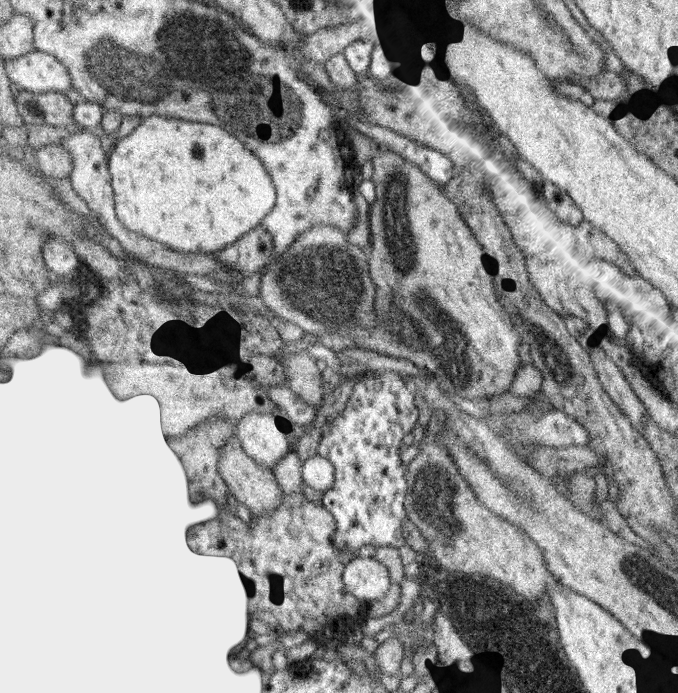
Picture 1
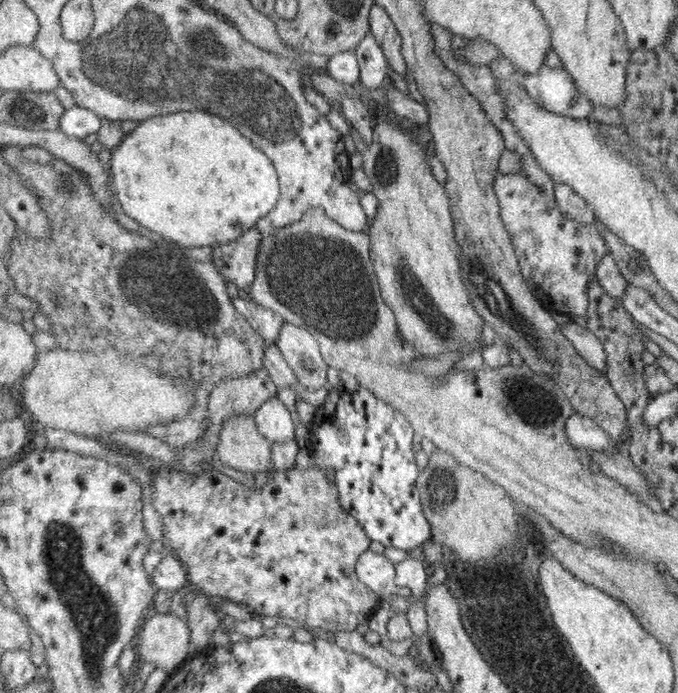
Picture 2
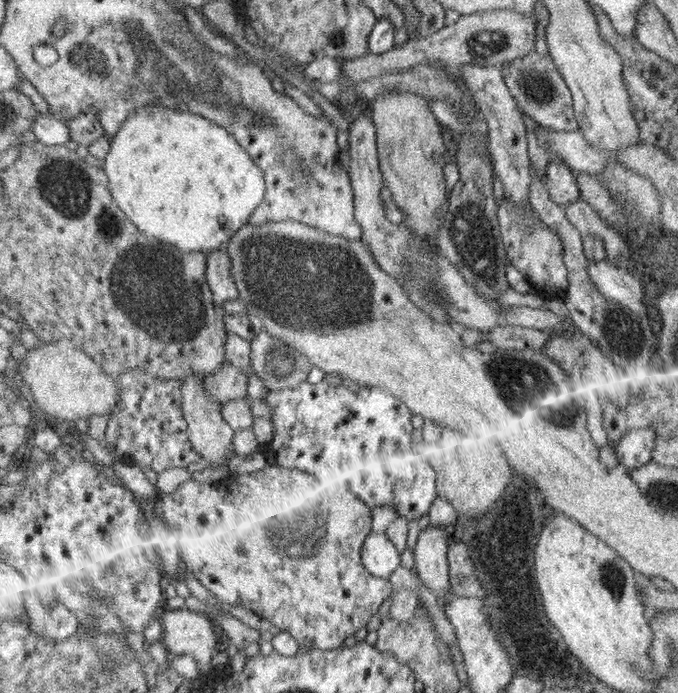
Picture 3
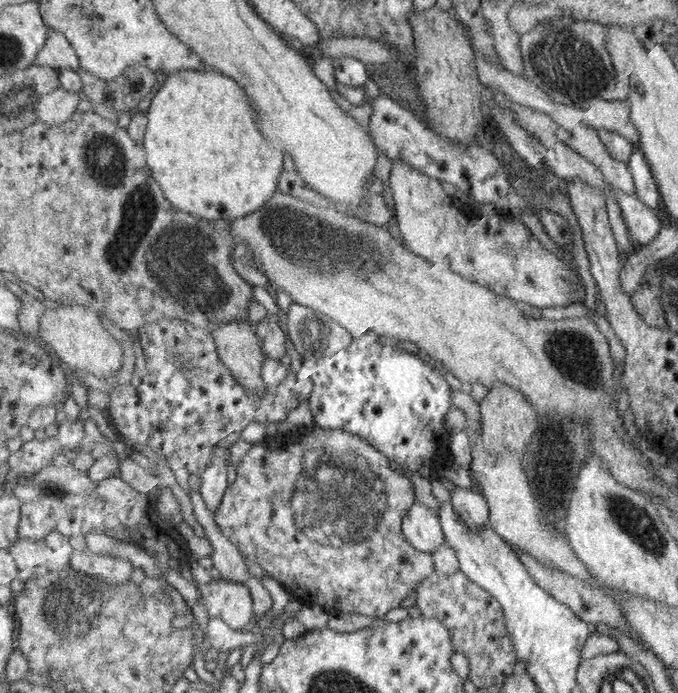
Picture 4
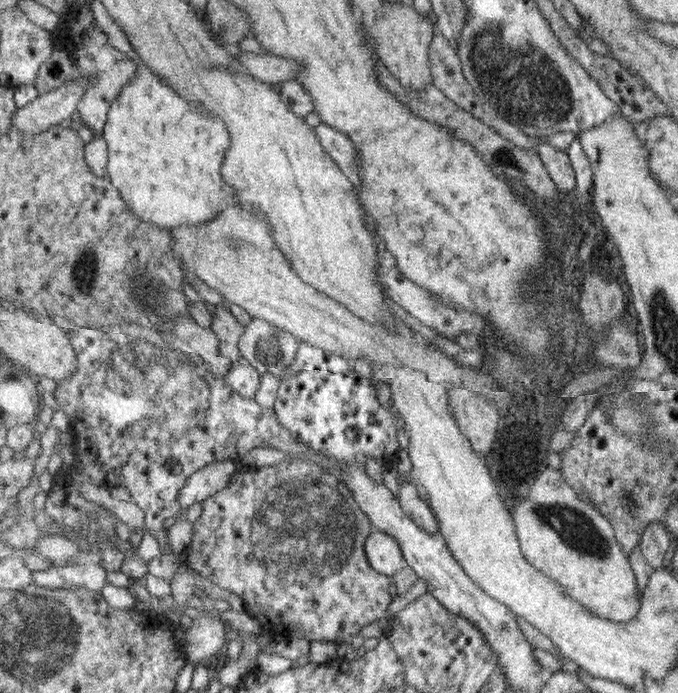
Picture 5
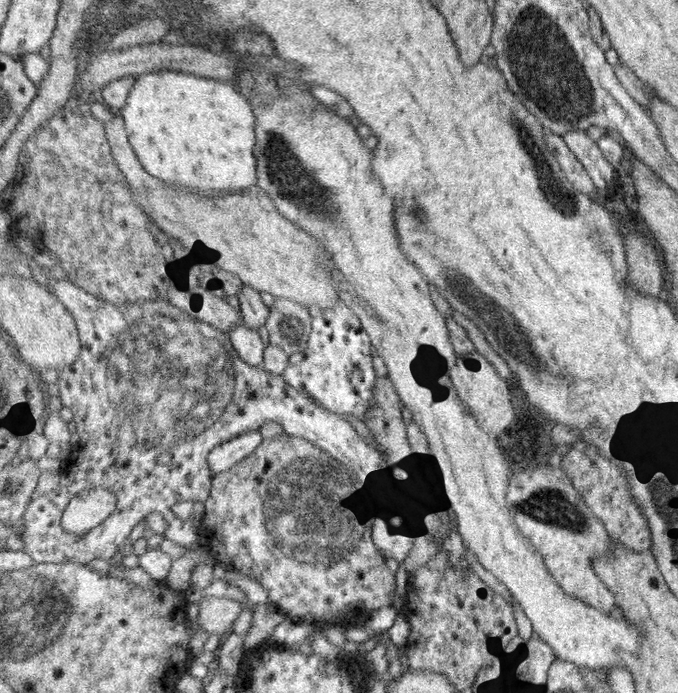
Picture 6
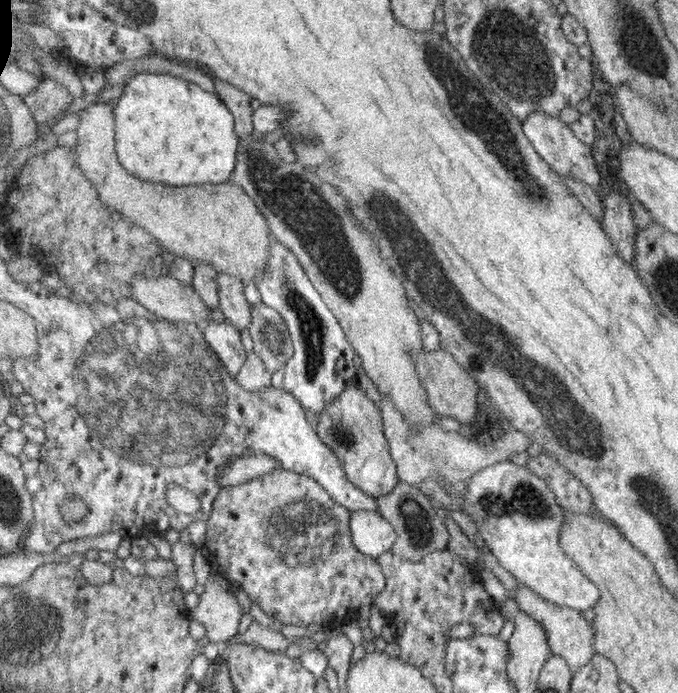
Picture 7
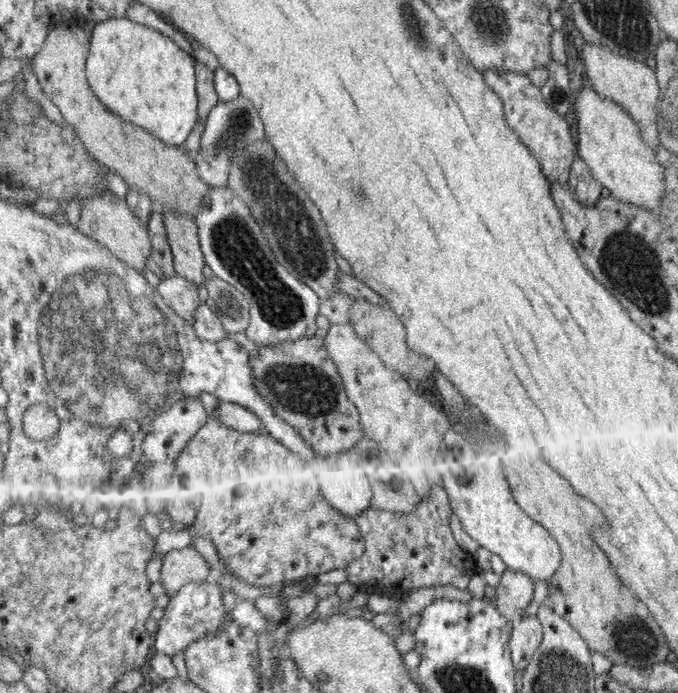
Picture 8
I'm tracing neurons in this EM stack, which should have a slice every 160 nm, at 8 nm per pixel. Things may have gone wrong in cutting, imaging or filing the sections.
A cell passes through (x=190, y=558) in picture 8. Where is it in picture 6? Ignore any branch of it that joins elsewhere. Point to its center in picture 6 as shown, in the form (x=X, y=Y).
(x=218, y=614)

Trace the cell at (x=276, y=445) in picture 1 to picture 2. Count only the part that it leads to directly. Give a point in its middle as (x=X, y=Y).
(x=274, y=418)

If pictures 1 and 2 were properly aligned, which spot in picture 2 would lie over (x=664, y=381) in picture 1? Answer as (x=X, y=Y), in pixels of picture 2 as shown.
(x=656, y=376)

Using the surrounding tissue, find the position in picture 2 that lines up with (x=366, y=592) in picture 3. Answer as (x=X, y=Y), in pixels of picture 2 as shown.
(x=366, y=597)

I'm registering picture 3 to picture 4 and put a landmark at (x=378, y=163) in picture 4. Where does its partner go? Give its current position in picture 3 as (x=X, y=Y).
(x=340, y=188)

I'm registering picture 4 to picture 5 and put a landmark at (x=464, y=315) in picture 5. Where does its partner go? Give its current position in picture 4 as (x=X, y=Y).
(x=516, y=285)

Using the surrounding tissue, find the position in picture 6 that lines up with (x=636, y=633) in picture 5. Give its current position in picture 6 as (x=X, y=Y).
(x=633, y=633)

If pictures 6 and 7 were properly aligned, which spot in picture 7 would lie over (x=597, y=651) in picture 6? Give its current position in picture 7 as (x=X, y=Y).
(x=591, y=655)

